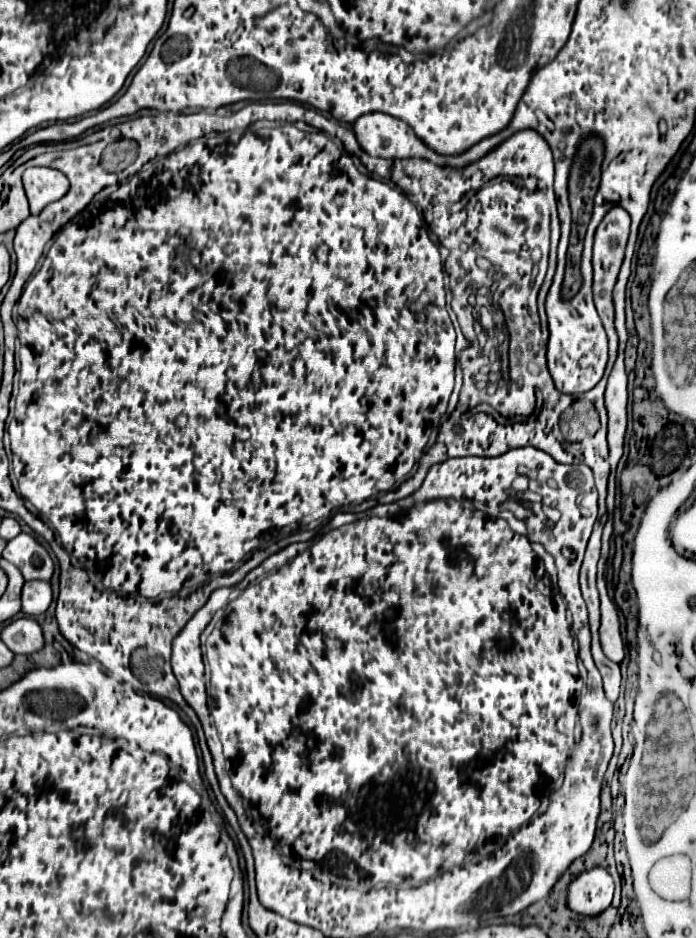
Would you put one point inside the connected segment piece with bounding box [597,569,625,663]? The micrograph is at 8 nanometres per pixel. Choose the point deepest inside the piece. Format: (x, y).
(610, 630)

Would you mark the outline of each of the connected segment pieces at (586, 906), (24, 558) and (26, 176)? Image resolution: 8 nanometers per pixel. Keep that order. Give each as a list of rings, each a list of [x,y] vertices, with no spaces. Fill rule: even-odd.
[[[593,867],[579,873],[567,885],[567,907],[585,917],[601,915],[613,901],[615,883],[605,867]]]
[[[19,533],[15,539],[11,539],[3,551],[3,557],[23,573],[25,581],[49,581],[55,569],[47,549],[27,533]]]
[[[31,167],[23,173],[23,185],[29,197],[31,213],[41,213],[49,203],[59,201],[69,191],[69,179],[49,167]]]

